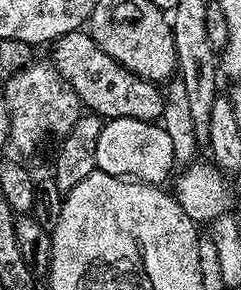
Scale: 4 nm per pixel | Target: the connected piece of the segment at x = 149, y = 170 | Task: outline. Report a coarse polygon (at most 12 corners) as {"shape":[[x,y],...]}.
{"shape":[[108,119],[98,171],[162,185],[175,166],[164,125]]}

